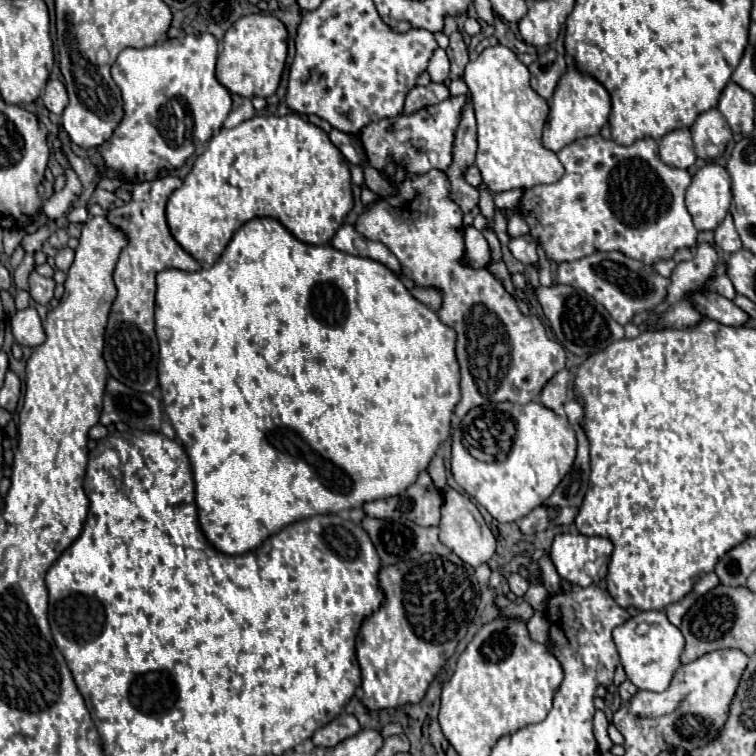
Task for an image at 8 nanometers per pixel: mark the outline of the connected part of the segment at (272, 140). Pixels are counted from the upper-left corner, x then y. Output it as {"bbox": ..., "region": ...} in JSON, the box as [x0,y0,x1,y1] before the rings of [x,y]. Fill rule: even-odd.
{"bbox":[166,113,352,265],"region":[[[297,113],[284,116],[259,114],[240,123],[238,127],[222,127],[220,133],[212,137],[206,151],[196,159],[192,171],[186,175],[182,187],[170,195],[166,219],[174,239],[202,265],[212,265],[226,249],[234,231],[254,217],[278,219],[294,237],[302,239],[304,243],[326,245],[342,227],[352,205],[350,163],[332,145],[328,133]]]}

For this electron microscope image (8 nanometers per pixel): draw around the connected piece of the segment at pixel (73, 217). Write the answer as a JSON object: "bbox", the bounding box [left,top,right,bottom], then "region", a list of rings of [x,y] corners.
{"bbox":[67,206,88,223],"region":[[[86,206],[72,207],[67,214],[69,223],[84,223],[88,218]]]}

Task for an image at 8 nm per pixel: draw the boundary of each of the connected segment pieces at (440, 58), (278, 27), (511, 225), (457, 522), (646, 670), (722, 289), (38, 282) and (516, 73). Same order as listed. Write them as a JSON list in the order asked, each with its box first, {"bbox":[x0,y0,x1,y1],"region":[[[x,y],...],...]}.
[{"bbox":[426,49,450,83],"region":[[[444,49],[434,51],[434,55],[432,55],[426,71],[430,73],[430,79],[432,79],[434,83],[444,83],[444,81],[448,79],[450,63],[448,63],[448,57],[446,57],[446,51],[444,51]]]},{"bbox":[216,13,288,97],"region":[[[268,13],[244,15],[226,31],[224,49],[218,55],[216,79],[230,91],[240,97],[270,97],[280,83],[286,49],[288,49],[288,31],[280,19]]]},{"bbox":[508,215,528,237],"region":[[[514,215],[514,219],[508,219],[508,235],[510,237],[522,237],[528,235],[526,221],[520,215]]]},{"bbox":[440,487,496,567],"region":[[[444,487],[442,493],[444,493],[442,519],[440,519],[440,539],[442,539],[442,543],[448,549],[452,549],[452,553],[456,553],[464,563],[468,563],[472,567],[488,563],[490,557],[496,551],[496,539],[494,539],[492,531],[488,529],[488,525],[484,523],[484,517],[480,515],[478,507],[466,495],[460,495],[452,487]]]},{"bbox":[612,611,684,691],"region":[[[642,611],[636,617],[628,619],[612,633],[620,663],[628,675],[628,679],[638,689],[648,691],[666,691],[674,671],[680,667],[680,655],[684,651],[684,637],[678,627],[674,627],[666,613],[662,611]]]},{"bbox":[706,275,736,299],"region":[[[724,275],[724,277],[714,277],[714,279],[710,279],[706,287],[708,287],[710,291],[716,291],[716,293],[724,295],[726,299],[734,299],[734,297],[736,297],[736,289],[734,289],[732,281],[730,281],[726,275]]]},{"bbox":[30,271,56,305],"region":[[[36,271],[30,273],[30,295],[36,303],[48,305],[50,299],[54,297],[54,287],[56,287],[56,283],[52,277],[42,277]]]},{"bbox":[464,45,564,191],"region":[[[504,45],[486,47],[476,61],[470,61],[464,71],[464,83],[468,85],[470,101],[478,123],[478,153],[476,167],[482,173],[484,185],[490,191],[530,189],[540,183],[556,183],[564,175],[564,167],[554,151],[542,145],[542,127],[548,117],[548,101],[530,87],[530,71],[518,61],[516,53]]]}]

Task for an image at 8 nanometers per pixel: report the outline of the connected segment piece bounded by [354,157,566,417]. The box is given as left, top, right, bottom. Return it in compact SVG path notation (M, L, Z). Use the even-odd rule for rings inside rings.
M388 157L388 161L386 161L386 167L384 167L384 175L386 175L386 181L388 183L392 183L392 187L394 187L394 193L392 195L388 195L388 197L380 197L380 199L376 199L374 203L370 203L366 209L364 209L364 213L360 213L358 215L358 219L356 219L356 231L360 233L360 235L364 235L366 239L370 239L370 241L380 241L380 243L384 243L396 257L398 257L398 261L402 263L402 269L404 269L404 275L408 277L408 279L412 279L412 281L416 281L416 285L418 287L434 287L434 289L438 289L438 291L442 291L442 309L438 311L438 317L440 317L440 321L442 323L446 323L446 325L450 325L456 333L458 333L458 343L456 343L456 357L458 357L458 363L460 363L460 373L462 373L462 379L460 379L460 391L462 391L462 399L458 401L458 405L456 405L456 409L454 409L454 413L456 413L456 417L462 417L462 415L466 415L466 411L470 411L472 407L478 407L478 405L484 405L484 403L496 403L496 401L512 401L512 403L530 403L530 401L536 401L538 399L538 395L540 395L540 391L542 391L542 387L558 373L558 371L562 371L564 369L564 365L566 365L566 353L564 353L564 349L562 349L562 345L560 343L556 343L556 341L552 341L552 339L548 339L548 335L546 335L546 329L544 329L544 325L540 323L540 319L536 317L536 315L524 315L520 309L518 309L518 303L516 303L516 299L510 295L510 293L506 293L506 289L486 271L486 269L478 269L478 271L474 271L474 269L470 269L470 267L466 267L466 265L462 265L460 263L460 259L462 259L462 255L464 255L464 237L462 237L462 231L464 231L464 225L462 225L462 211L460 211L460 207L458 207L458 203L450 197L450 181L448 181L448 175L444 173L444 171L438 171L438 169L430 169L428 173L424 173L424 175L414 175L414 173L406 173L406 179L402 181L402 183L396 183L396 179L394 179L394 175L396 175L396 169L398 169L398 165Z

